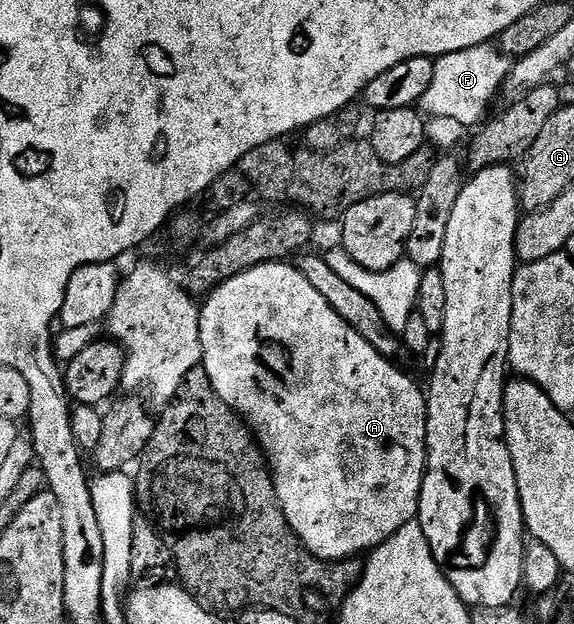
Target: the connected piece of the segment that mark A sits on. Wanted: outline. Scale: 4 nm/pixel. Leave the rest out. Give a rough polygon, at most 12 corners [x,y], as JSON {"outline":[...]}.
{"outline":[[290,262],[202,363],[327,562],[417,517],[426,396]]}

